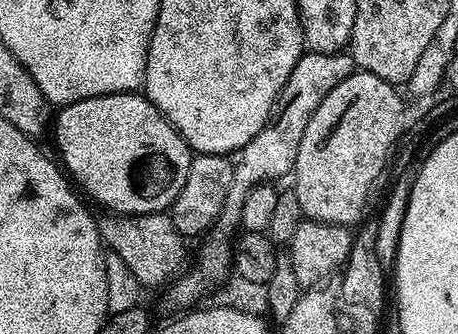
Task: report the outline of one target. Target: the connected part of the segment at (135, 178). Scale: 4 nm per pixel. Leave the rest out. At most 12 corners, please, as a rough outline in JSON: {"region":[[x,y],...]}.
{"region":[[140,92],[61,105],[69,179],[116,216],[167,211],[194,157]]}

